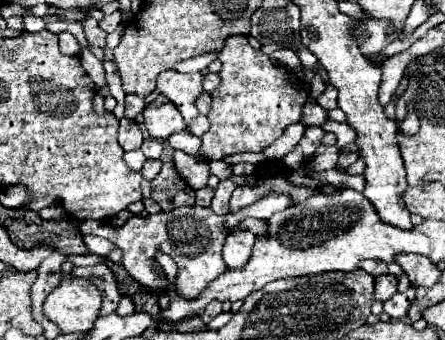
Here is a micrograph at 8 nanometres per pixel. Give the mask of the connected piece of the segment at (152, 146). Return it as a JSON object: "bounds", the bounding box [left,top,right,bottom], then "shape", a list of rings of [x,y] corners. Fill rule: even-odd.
{"bounds":[141,138,163,160],"shape":[[[147,138],[147,140],[143,142],[143,146],[141,146],[141,152],[143,152],[147,158],[153,158],[153,160],[161,158],[161,150],[163,150],[163,142],[155,142],[153,138]]]}

